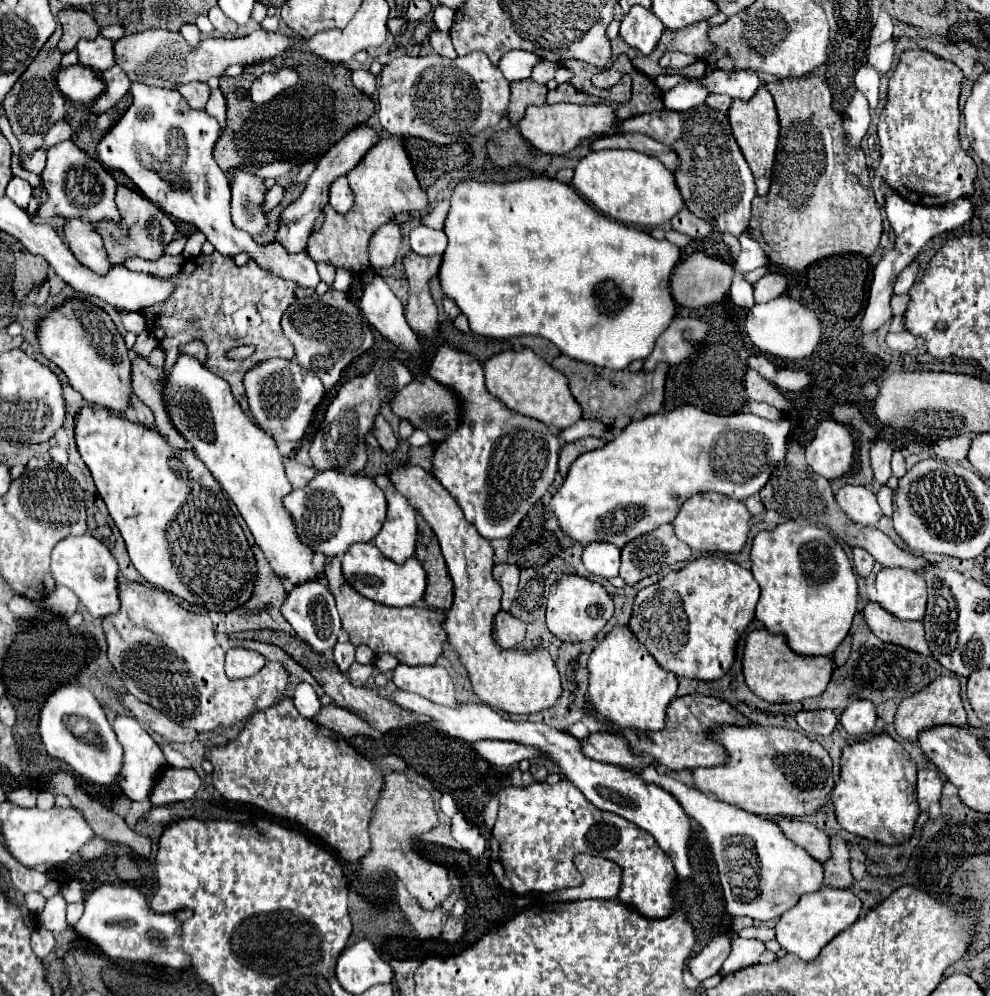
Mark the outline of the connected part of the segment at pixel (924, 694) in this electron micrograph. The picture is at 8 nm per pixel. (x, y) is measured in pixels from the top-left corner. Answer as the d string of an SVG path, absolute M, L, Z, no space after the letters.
M938 676L938 680L934 680L934 684L926 686L922 692L916 692L914 696L902 700L902 704L896 710L896 732L900 738L916 744L918 740L918 732L928 730L932 726L958 726L964 728L966 726L966 710L962 706L962 698L960 698L960 684L956 676Z

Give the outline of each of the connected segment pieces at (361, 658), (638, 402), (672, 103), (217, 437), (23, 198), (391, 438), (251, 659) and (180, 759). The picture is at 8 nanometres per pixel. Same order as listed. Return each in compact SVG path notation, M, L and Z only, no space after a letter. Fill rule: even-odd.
M364 644L356 646L356 662L360 662L360 664L374 664L374 652L368 646L364 646Z
M562 354L552 362L552 366L556 370L560 370L564 376L568 376L572 396L582 406L582 418L600 420L604 426L608 426L614 432L622 430L628 420L648 416L648 414L656 414L662 410L664 380L666 380L666 372L668 372L666 364L658 364L658 368L650 374L646 374L646 372L632 374L628 370L610 372L606 368L596 368L592 364L578 362L578 360L572 360L572 358ZM612 376L614 376L614 384L612 384Z
M686 82L686 84L678 84L676 88L672 88L670 92L666 92L662 98L664 98L664 106L668 110L690 110L698 104L702 104L706 100L708 92L696 84L696 82Z
M182 354L172 372L166 374L164 400L172 424L192 444L196 456L208 466L222 490L232 498L256 544L274 568L274 574L280 580L290 580L292 586L320 580L320 574L312 566L314 552L302 544L290 512L282 504L282 498L292 492L292 486L284 474L276 442L240 410L228 382L206 370L198 358Z
M12 178L10 184L6 186L6 196L16 206L20 206L22 210L26 210L28 208L28 202L32 198L32 186L26 180L22 180L22 178Z
M376 416L372 434L376 436L376 440L380 442L380 446L382 446L384 452L394 452L394 450L398 448L398 440L396 440L392 428L388 426L388 422L386 422L382 416Z
M232 648L226 654L226 676L230 680L248 678L248 676L254 676L264 664L266 660L262 660L258 652L252 652L246 648Z
M164 744L162 746L162 752L164 752L164 756L166 756L166 760L172 764L172 766L176 766L176 768L180 768L180 766L184 766L184 768L188 768L190 766L190 762L180 754L180 752L176 752L176 750L172 750L168 744Z

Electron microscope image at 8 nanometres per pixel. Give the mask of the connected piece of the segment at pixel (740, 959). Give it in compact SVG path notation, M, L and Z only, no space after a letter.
M734 934L732 936L732 952L722 966L722 974L734 972L734 970L740 970L740 968L746 968L746 966L754 966L758 962L758 956L764 950L766 950L766 946L764 946L762 940L756 940L756 938L744 940L744 938Z

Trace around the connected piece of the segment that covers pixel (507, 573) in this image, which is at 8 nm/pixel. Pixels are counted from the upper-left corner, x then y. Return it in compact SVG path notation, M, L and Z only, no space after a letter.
M498 564L498 566L494 566L494 578L500 582L500 586L504 590L502 610L510 610L510 606L516 598L518 576L520 576L520 568L516 564Z

